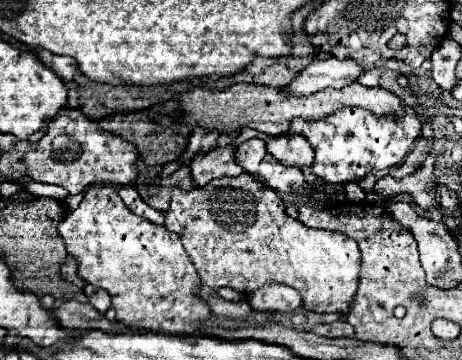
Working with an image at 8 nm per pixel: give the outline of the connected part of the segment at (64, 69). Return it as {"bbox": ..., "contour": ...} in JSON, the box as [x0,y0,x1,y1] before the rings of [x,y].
{"bbox":[51,55,77,81],"contour":[[[53,55],[53,65],[51,69],[63,79],[63,81],[71,81],[73,75],[77,73],[77,63],[73,57],[67,55]]]}

